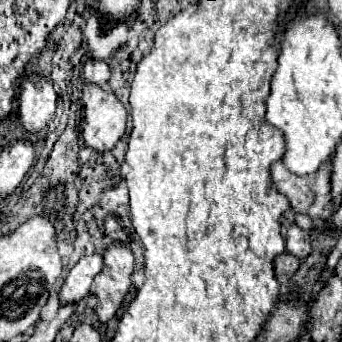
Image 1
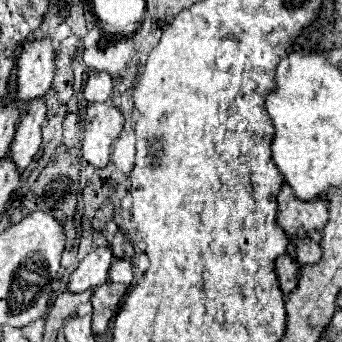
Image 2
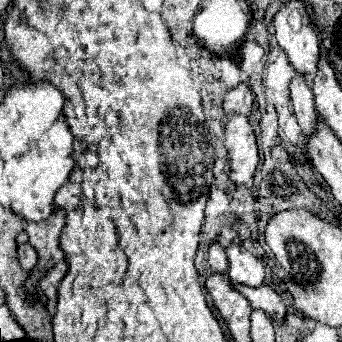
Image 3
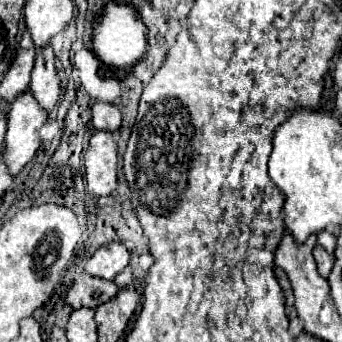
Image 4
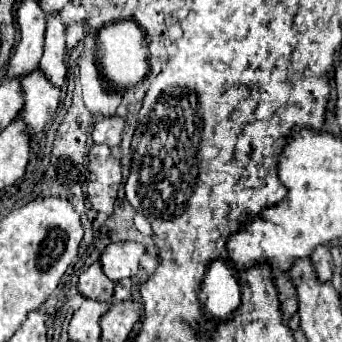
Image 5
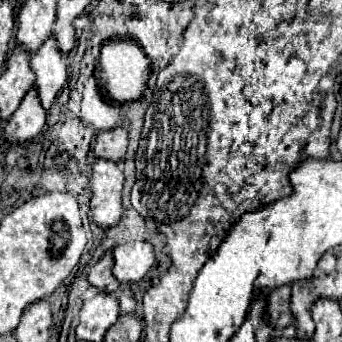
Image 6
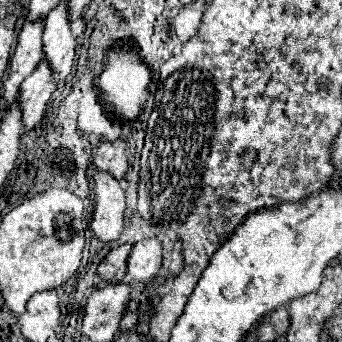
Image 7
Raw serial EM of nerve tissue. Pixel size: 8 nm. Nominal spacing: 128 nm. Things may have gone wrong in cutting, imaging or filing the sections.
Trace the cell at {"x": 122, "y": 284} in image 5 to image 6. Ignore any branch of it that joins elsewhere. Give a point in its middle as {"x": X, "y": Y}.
{"x": 127, "y": 302}

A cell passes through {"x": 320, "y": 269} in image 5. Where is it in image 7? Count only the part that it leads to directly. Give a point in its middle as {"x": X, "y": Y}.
{"x": 309, "y": 313}

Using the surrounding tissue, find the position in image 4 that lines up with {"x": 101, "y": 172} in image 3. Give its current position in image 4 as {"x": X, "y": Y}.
{"x": 240, "y": 172}

